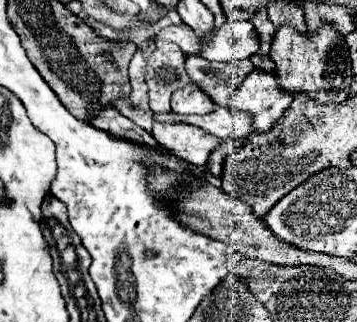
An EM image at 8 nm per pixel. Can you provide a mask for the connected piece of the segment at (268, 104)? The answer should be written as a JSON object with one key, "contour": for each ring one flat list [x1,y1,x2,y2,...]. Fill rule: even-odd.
{"contour":[[254,69,230,99,234,111,252,117,252,133,270,131,290,103,292,99,286,99,286,95,274,87,274,75,260,69]]}

